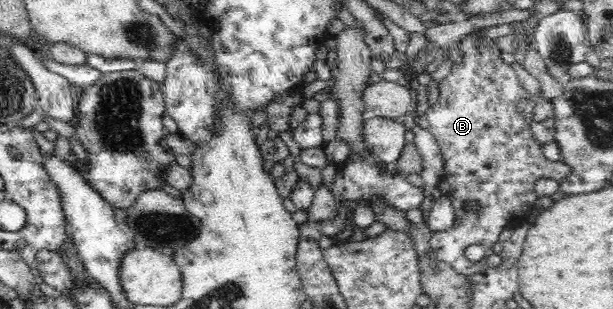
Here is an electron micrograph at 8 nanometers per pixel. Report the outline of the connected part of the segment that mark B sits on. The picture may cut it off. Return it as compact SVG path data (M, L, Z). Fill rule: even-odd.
M479 31L465 35L459 45L458 55L461 63L452 63L450 73L438 84L440 95L435 105L430 106L424 114L414 118L415 123L429 131L440 148L444 160L443 177L451 188L451 199L455 210L455 222L446 231L432 232L430 250L438 260L449 264L463 275L477 274L488 268L487 257L494 254L494 243L499 241L499 234L509 227L511 220L525 216L524 213L536 207L538 196L534 192L535 183L541 178L564 180L570 176L571 168L563 161L547 159L541 150L544 144L539 143L531 131L531 120L541 122L554 118L550 100L535 99L532 116L525 117L515 102L529 100L530 94L523 89L519 76L510 64L501 59L501 49L497 47L497 37L477 37ZM476 200L480 205L478 212L465 211L465 202ZM471 245L481 245L485 249L485 258L479 262L471 262L465 256L465 250Z

